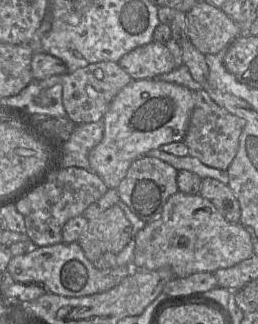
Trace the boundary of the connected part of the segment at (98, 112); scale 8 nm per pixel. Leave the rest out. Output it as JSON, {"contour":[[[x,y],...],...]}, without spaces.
{"contour":[[[101,61],[78,68],[70,73],[53,75],[44,80],[34,79],[33,81],[38,81],[44,88],[62,84],[64,108],[68,118],[78,125],[102,120],[114,97],[132,80],[131,76],[117,62]]]}

